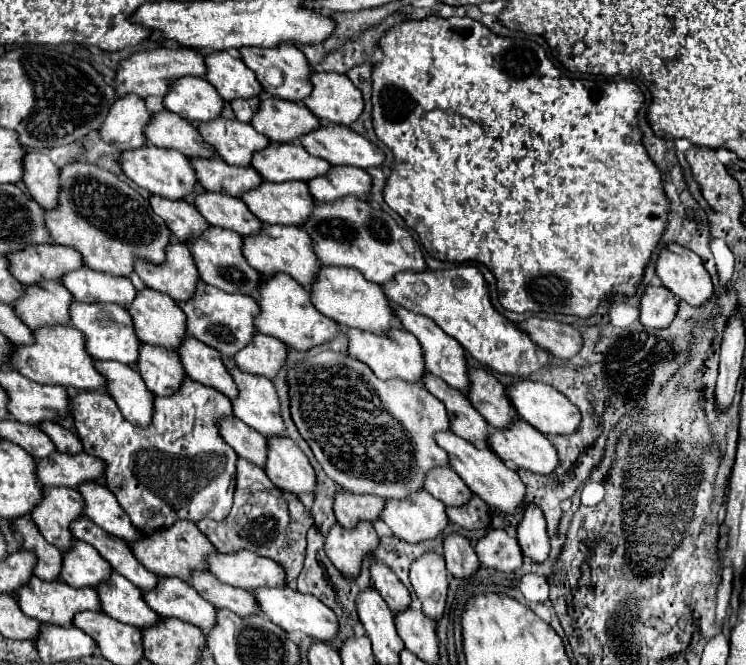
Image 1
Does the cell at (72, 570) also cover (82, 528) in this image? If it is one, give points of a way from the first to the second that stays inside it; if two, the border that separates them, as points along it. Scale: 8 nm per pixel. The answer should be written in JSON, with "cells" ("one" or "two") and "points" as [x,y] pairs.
{"cells":"two","points":[[74,539],[84,541],[95,547],[99,555],[102,555],[103,559],[110,563],[112,572]]}

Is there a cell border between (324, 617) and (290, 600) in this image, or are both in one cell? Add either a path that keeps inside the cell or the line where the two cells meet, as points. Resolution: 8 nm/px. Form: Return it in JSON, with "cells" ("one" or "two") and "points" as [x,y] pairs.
{"cells":"one","points":[[307,607]]}

